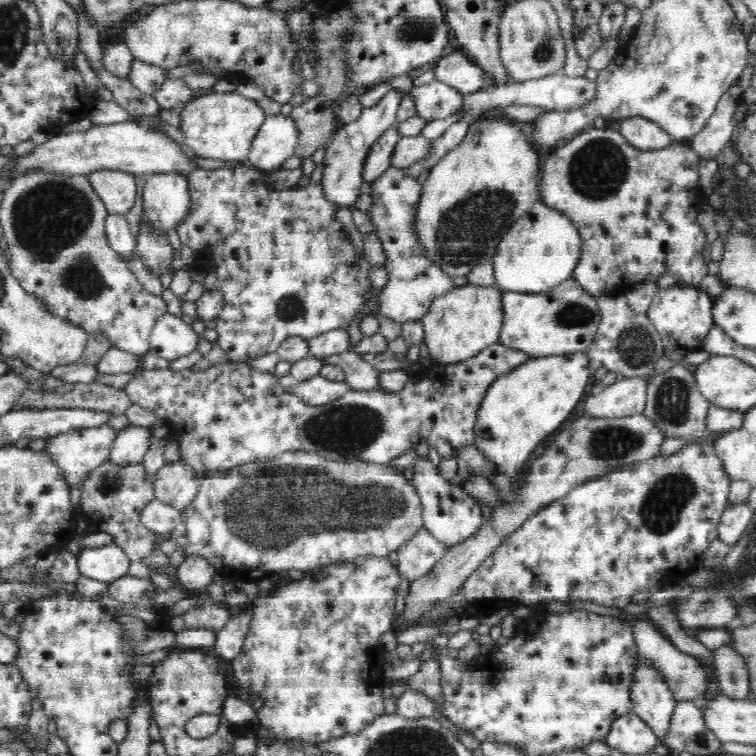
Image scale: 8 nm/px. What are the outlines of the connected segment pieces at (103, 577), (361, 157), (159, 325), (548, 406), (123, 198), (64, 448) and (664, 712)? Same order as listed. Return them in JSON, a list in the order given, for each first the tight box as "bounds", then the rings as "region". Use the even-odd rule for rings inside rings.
[{"bounds":[76,543,131,584],"region":[[[113,543],[100,546],[100,548],[82,550],[76,564],[82,576],[105,584],[112,584],[118,578],[124,578],[126,574],[129,574],[131,563],[126,552]]]},{"bounds":[320,89,406,207],"region":[[[393,89],[376,106],[363,110],[355,122],[346,123],[336,130],[330,145],[325,146],[323,176],[320,182],[330,203],[348,207],[358,200],[358,196],[361,196],[360,186],[363,183],[362,173],[364,173],[366,155],[374,142],[388,128],[397,124],[397,112],[404,96],[406,96],[404,92]]]},{"bounds":[149,311,202,361],"region":[[[169,311],[157,320],[152,331],[149,352],[168,361],[196,351],[202,338],[197,325],[187,324]]]},{"bounds":[473,353,590,478],"region":[[[576,353],[570,356],[529,357],[525,364],[520,364],[513,371],[503,374],[486,391],[482,404],[477,414],[474,426],[473,445],[478,447],[488,460],[494,463],[494,469],[508,475],[510,478],[522,476],[526,464],[529,464],[530,454],[536,446],[542,446],[544,440],[548,440],[562,422],[570,416],[570,412],[576,408],[576,400],[584,396],[584,388],[590,378],[590,358],[587,353]]]},{"bounds":[86,170,139,215],"region":[[[94,170],[86,174],[95,194],[105,203],[112,214],[131,215],[139,194],[133,174],[119,170]]]},{"bounds":[45,423,117,489],"region":[[[106,423],[99,427],[71,430],[48,440],[45,445],[46,456],[50,457],[50,461],[54,461],[54,465],[58,465],[58,470],[66,481],[66,488],[71,489],[74,484],[84,482],[86,477],[104,464],[116,434],[117,431]]]},{"bounds":[631,657,676,742],"region":[[[639,657],[637,666],[631,696],[633,713],[650,726],[658,740],[664,742],[665,734],[669,733],[676,699],[670,693],[663,675],[646,659]]]}]

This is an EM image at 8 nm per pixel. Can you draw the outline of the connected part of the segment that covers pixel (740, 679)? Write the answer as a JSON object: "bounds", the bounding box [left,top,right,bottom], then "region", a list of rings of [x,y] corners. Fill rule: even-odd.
{"bounds":[711,644,750,699],"region":[[[726,644],[711,650],[711,655],[720,691],[734,699],[747,699],[750,680],[742,656],[739,656]]]}

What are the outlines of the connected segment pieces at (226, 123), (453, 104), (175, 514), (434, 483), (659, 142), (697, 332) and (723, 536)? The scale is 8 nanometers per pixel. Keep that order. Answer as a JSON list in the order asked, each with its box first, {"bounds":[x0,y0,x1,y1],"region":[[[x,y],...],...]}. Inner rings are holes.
[{"bounds":[179,92,267,162],"region":[[[210,92],[194,98],[181,114],[179,128],[184,133],[183,144],[204,158],[246,162],[254,138],[267,115],[257,102],[234,92]]]},{"bounds":[408,80,464,121],"region":[[[438,80],[422,86],[414,86],[408,94],[416,103],[417,116],[432,121],[446,119],[459,112],[464,104],[464,96]]]},{"bounds":[141,498,182,538],"region":[[[155,498],[143,506],[141,512],[142,525],[162,538],[168,533],[171,534],[176,525],[180,524],[181,516],[182,511]]]},{"bounds":[409,458,483,546],"region":[[[416,458],[409,478],[416,487],[423,506],[423,527],[432,534],[436,540],[450,546],[464,542],[466,538],[472,538],[478,534],[483,525],[482,510],[480,505],[472,497],[466,495],[461,485],[454,485],[442,477],[439,469],[429,459]]]},{"bounds":[618,118,675,150],"region":[[[624,118],[618,123],[628,143],[640,150],[654,150],[675,143],[668,132],[646,118]]]},{"bounds":[646,283,714,365],"region":[[[678,283],[669,289],[659,289],[654,295],[646,316],[658,331],[667,357],[682,365],[699,365],[710,358],[708,351],[700,349],[714,325],[712,315],[712,298],[702,289]]]},{"bounds":[717,502,753,546],"region":[[[746,502],[729,507],[722,513],[721,522],[717,526],[718,538],[729,546],[736,545],[752,522],[753,510]]]}]

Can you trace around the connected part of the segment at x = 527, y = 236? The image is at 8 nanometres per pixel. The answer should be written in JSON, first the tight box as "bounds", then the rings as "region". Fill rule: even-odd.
{"bounds":[491,201,582,294],"region":[[[540,201],[532,206],[530,212],[520,217],[499,242],[496,253],[491,258],[494,265],[494,284],[503,292],[534,294],[549,292],[556,285],[572,278],[581,257],[581,243],[582,239],[576,225],[566,215],[546,207]]]}

